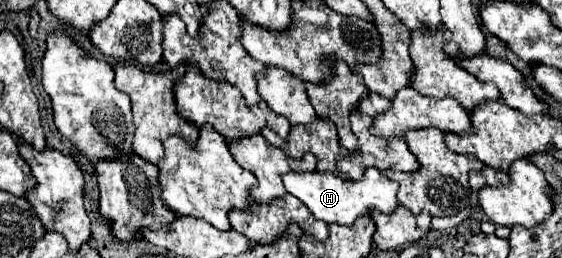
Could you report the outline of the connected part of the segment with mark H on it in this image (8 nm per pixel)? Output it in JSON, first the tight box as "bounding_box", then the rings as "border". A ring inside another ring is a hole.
{"bounding_box":[283,168,399,226],"border":[[[367,168],[367,174],[361,180],[343,180],[331,172],[307,172],[297,174],[289,172],[283,176],[283,184],[289,194],[299,198],[317,220],[323,220],[327,224],[341,224],[341,226],[353,226],[357,218],[369,216],[373,210],[381,210],[385,214],[395,212],[399,206],[397,190],[399,184],[389,180],[381,170]]]}

